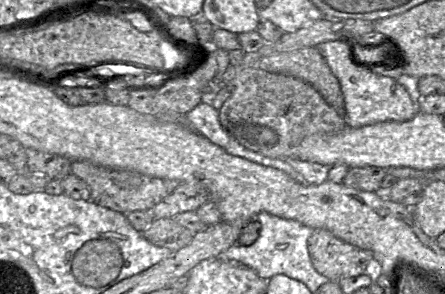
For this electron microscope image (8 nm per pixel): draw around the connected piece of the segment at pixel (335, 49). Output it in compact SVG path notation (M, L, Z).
M329 41L319 44L317 48L340 84L345 104L344 121L348 128L361 128L382 122L406 122L419 113L417 105L411 101L402 85L392 78L375 73L371 68L384 64L382 59L389 58L391 53L375 50L378 62L364 65L357 62L352 41Z

